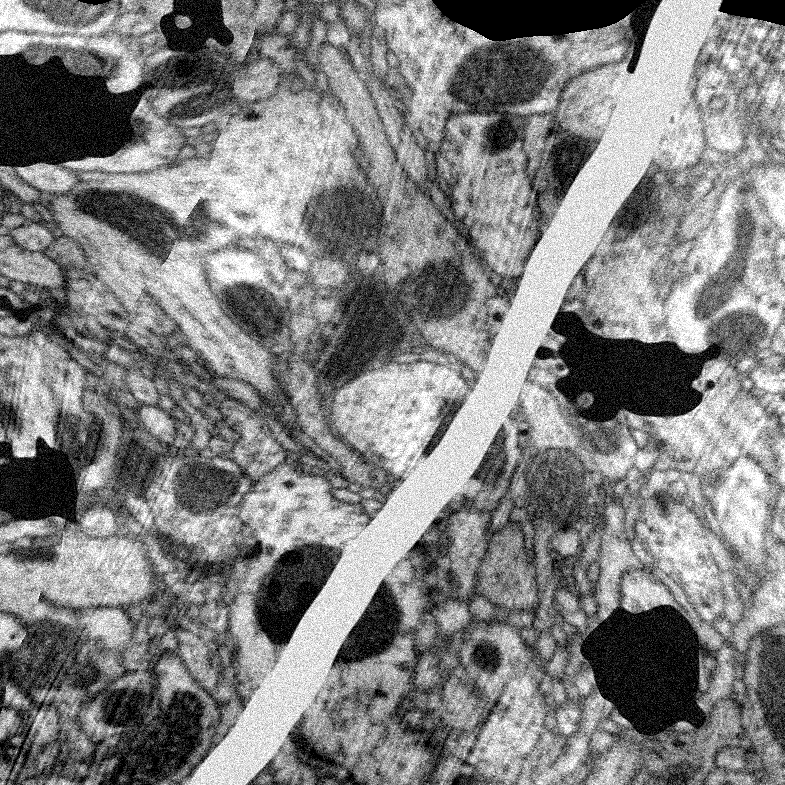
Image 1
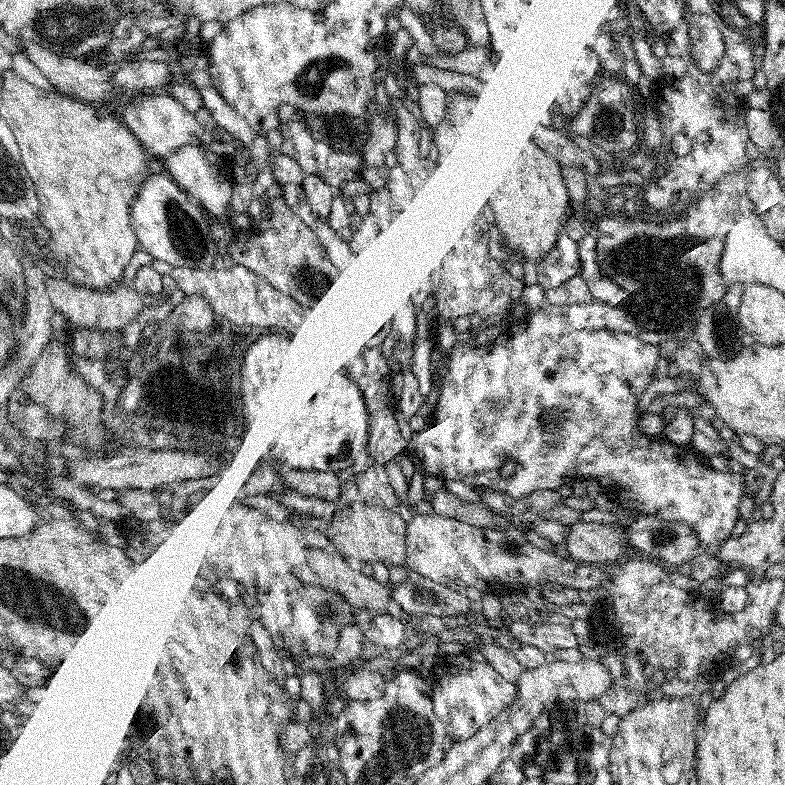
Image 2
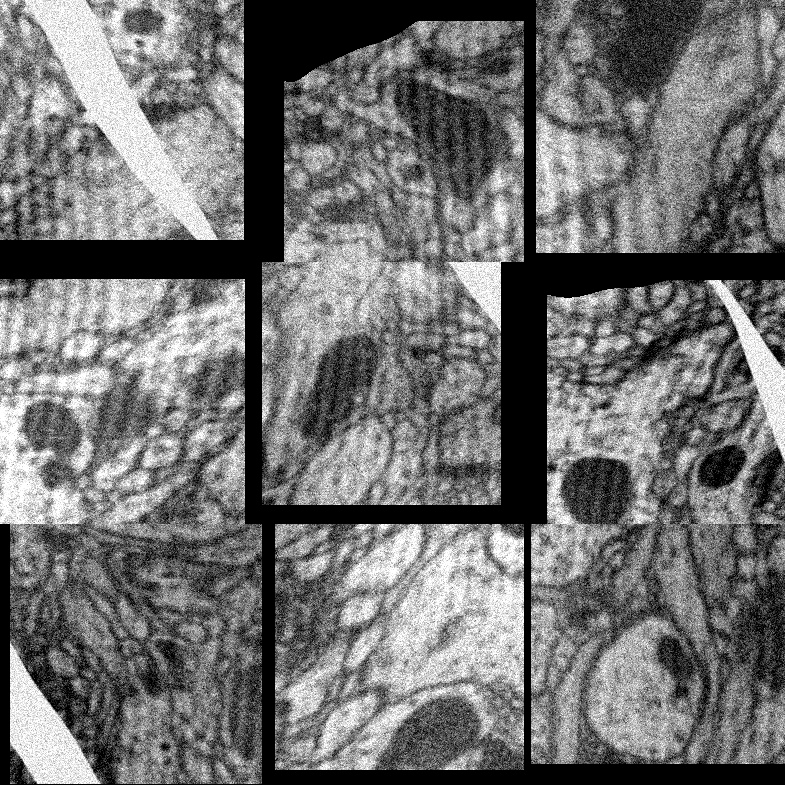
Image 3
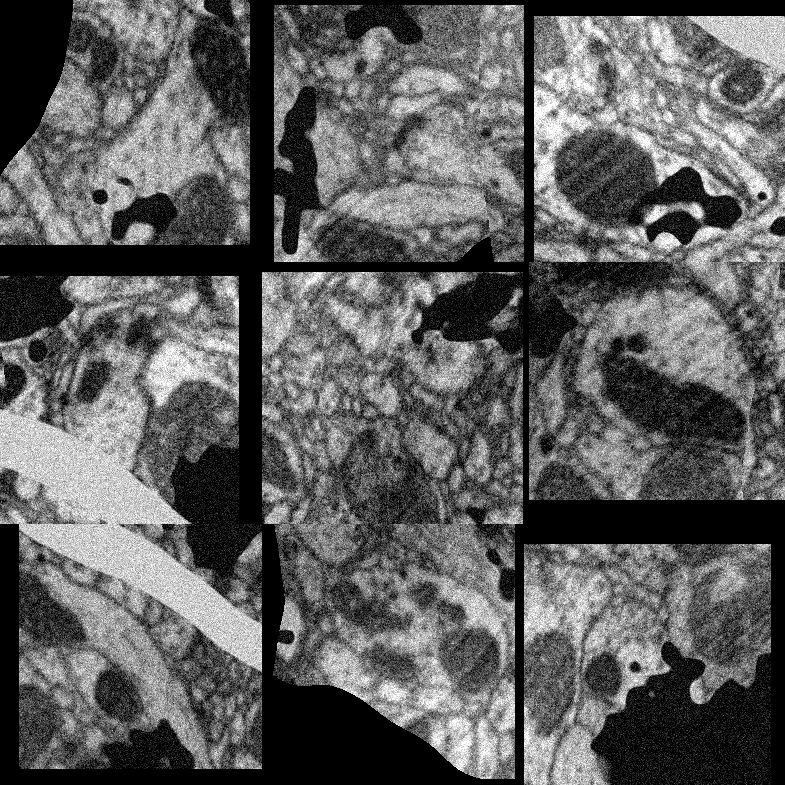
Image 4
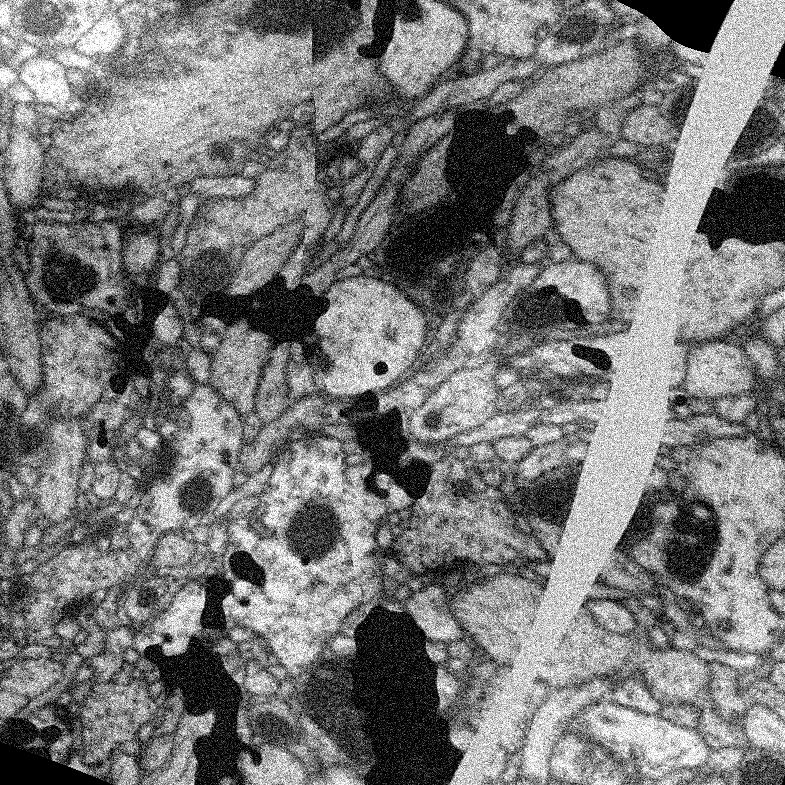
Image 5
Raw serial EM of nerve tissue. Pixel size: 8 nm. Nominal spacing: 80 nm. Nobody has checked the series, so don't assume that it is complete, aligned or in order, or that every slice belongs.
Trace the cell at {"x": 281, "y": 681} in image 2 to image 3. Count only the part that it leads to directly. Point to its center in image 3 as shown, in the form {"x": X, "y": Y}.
{"x": 3, "y": 194}

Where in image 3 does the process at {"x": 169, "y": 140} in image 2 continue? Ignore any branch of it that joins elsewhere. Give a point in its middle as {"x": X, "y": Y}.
{"x": 386, "y": 563}

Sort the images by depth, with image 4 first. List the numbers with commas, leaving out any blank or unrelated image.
4, 1, 3, 5, 2

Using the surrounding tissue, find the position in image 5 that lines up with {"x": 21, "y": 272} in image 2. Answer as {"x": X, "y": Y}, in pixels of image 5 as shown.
{"x": 622, "y": 131}

